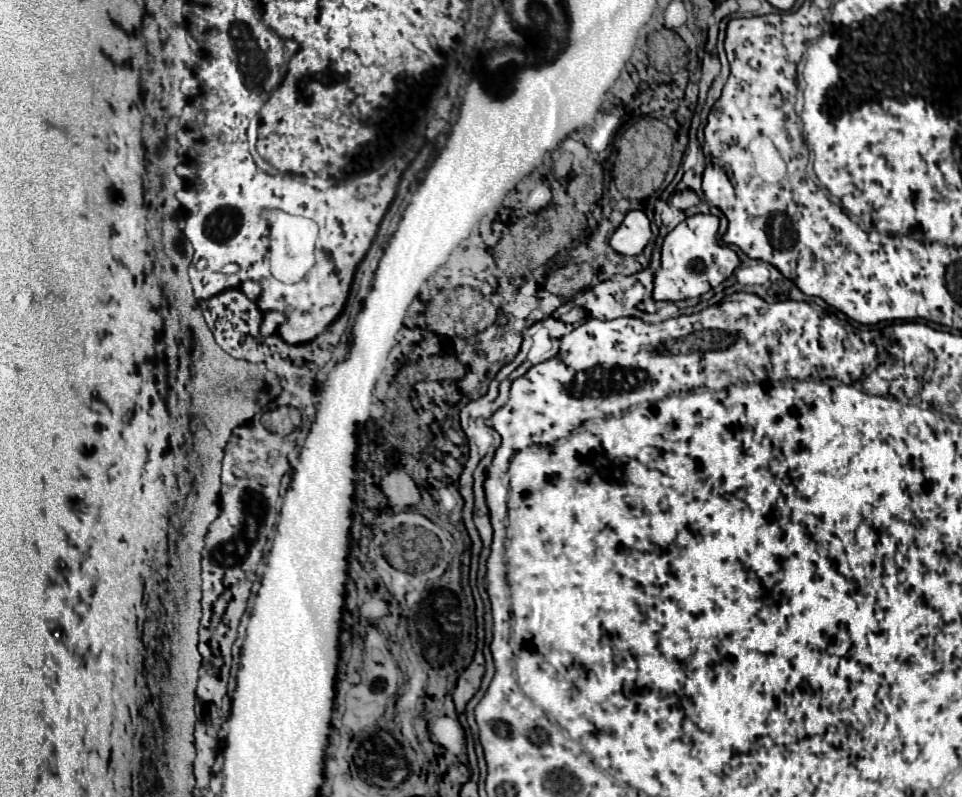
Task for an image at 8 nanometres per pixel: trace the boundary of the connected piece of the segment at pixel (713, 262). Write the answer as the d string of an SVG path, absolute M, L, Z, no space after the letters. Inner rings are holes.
M692 215L684 219L674 231L670 231L662 245L662 269L654 277L654 299L656 301L680 301L700 297L710 291L738 267L738 255L718 243L720 220L714 215ZM698 263L702 269L698 271Z

